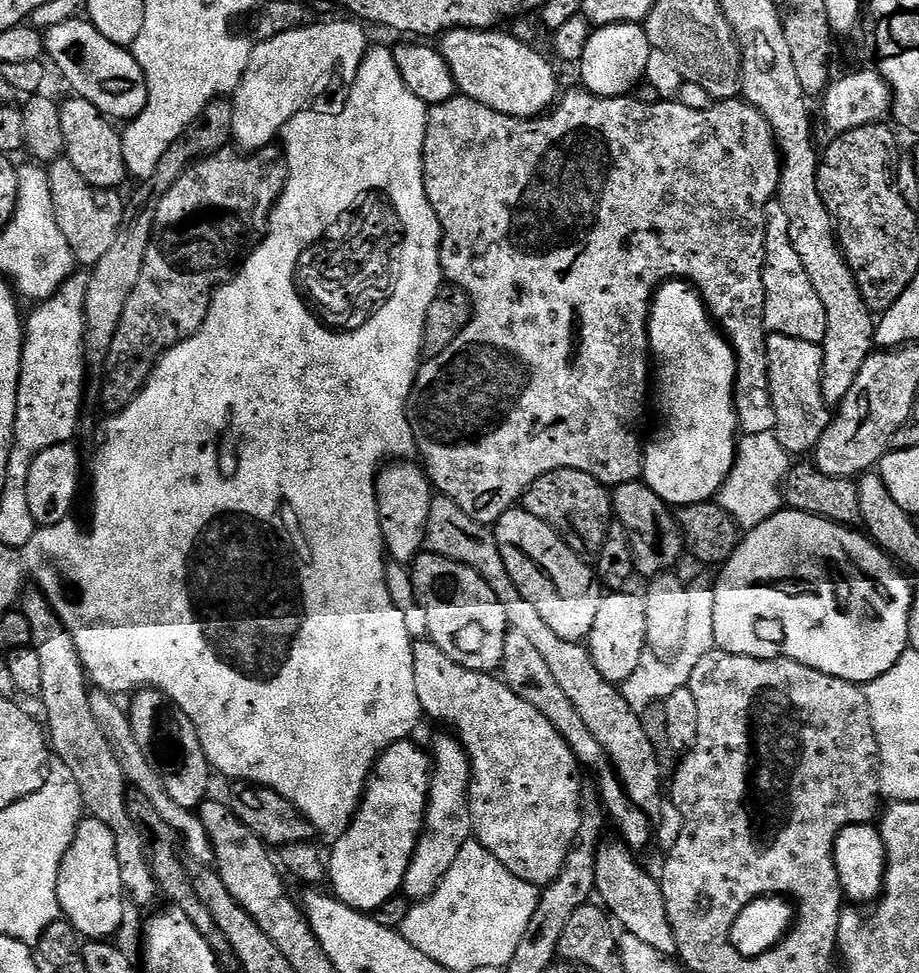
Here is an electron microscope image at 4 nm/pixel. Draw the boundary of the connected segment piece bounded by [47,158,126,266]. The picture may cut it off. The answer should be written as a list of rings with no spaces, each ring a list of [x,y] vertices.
[[[66,158],[52,161],[47,165],[50,178],[50,194],[54,197],[54,218],[58,218],[58,230],[70,242],[70,250],[74,254],[77,265],[91,266],[110,250],[114,243],[116,231],[124,225],[124,200],[119,191],[110,188],[95,188],[78,170],[74,170],[74,162]]]

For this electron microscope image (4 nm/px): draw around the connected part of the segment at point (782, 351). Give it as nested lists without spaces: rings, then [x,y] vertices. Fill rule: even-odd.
[[[769,335],[767,342],[768,389],[774,402],[776,437],[789,454],[811,453],[830,421],[830,408],[822,394],[823,347],[785,336]]]

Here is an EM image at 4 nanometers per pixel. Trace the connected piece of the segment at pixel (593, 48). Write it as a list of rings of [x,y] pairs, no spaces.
[[[607,24],[593,31],[590,42],[578,65],[583,87],[595,96],[626,96],[646,77],[646,62],[650,62],[652,44],[638,24]]]

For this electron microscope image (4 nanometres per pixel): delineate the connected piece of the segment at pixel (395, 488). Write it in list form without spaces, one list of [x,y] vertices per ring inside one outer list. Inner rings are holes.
[[[388,462],[379,469],[376,478],[376,505],[380,511],[380,533],[387,555],[397,564],[411,565],[426,544],[428,514],[434,499],[434,489],[419,463]]]

